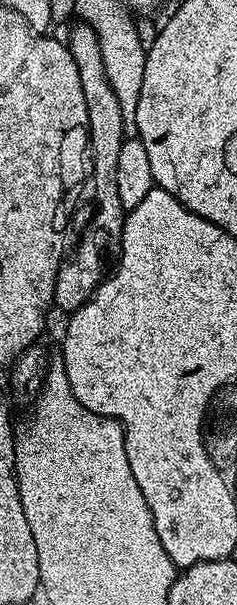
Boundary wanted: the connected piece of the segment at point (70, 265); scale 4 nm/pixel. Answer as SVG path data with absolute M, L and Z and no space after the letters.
M76 22L66 35L66 43L74 58L74 66L78 66L78 78L82 78L82 98L86 98L88 107L90 180L96 183L96 213L89 218L76 249L67 253L54 282L53 305L61 308L64 314L71 314L94 295L120 258L126 209L118 198L118 150L122 150L126 137L122 106L118 106L118 97L114 95L114 86L110 86L110 78L106 78L106 66L102 66L102 46L98 46L98 34L94 34L90 25Z

